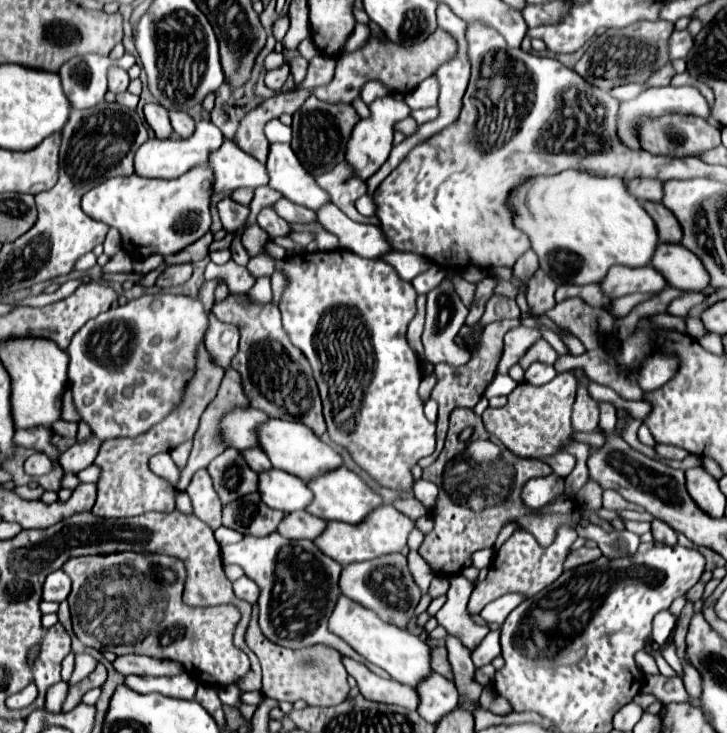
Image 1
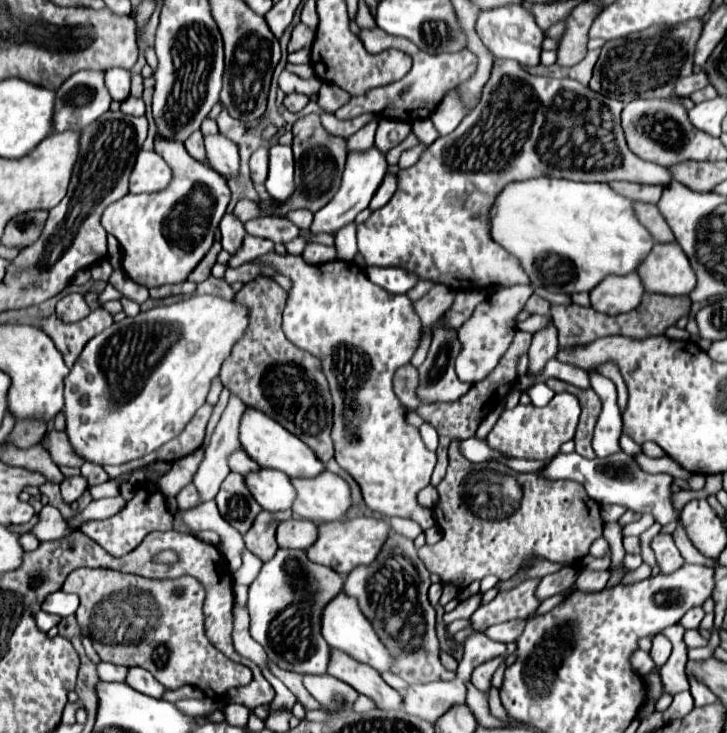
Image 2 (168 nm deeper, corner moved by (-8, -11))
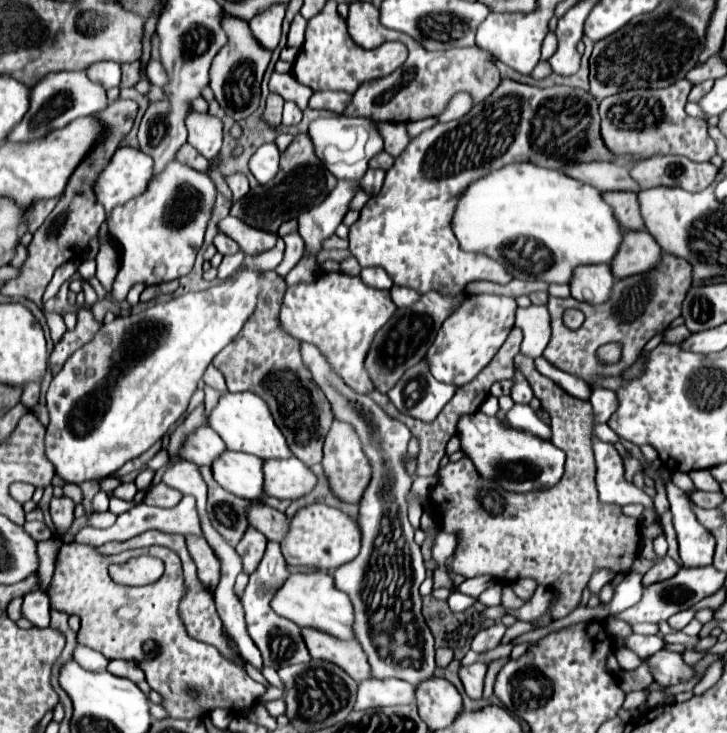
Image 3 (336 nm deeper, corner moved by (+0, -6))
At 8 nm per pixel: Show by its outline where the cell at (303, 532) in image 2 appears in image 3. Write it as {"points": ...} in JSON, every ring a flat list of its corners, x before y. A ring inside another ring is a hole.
{"points":[[252,500,250,504,248,522,256,530,260,530,268,540,274,540,274,542,282,542,282,538,286,538,288,528,290,528,290,518,284,512,264,506,258,500]]}

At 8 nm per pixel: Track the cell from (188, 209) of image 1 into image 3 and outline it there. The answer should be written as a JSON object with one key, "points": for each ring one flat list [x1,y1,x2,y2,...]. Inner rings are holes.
{"points":[[172,162,166,170,154,176,144,194,116,206,108,214,108,232,120,244,120,272,112,286,112,296,124,300,134,284,160,284,186,276,192,266,196,252,202,246,206,224,210,220,216,184,208,174,190,170,182,162]]}

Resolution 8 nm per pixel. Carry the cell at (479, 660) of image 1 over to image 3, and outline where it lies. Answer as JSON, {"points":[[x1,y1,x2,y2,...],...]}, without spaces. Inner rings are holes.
{"points":[[476,662,470,666,462,666,460,668,460,680,464,684,464,690,470,698,480,698,482,696,482,684,484,684,484,676,486,676,486,664]]}

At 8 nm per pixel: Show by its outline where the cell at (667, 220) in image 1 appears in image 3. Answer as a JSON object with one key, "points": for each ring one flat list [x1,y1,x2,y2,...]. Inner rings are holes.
{"points":[[606,192,604,200,614,208,614,216,628,230,644,230,640,202,634,192]]}

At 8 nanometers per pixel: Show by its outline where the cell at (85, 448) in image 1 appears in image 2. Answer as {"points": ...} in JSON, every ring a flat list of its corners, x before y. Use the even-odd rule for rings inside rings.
{"points":[[78,475,78,477,64,479,60,489,62,489,62,499,70,505,70,503,74,503,88,489,88,485,86,485,86,479,82,475]]}

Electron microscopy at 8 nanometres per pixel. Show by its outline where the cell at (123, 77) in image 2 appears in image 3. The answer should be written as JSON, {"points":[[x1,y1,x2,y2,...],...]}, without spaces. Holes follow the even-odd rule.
{"points":[[98,62,98,64,92,64,86,70,86,74,88,74,88,78,92,82,100,84,106,90,120,86,120,64,114,64,114,62]]}

